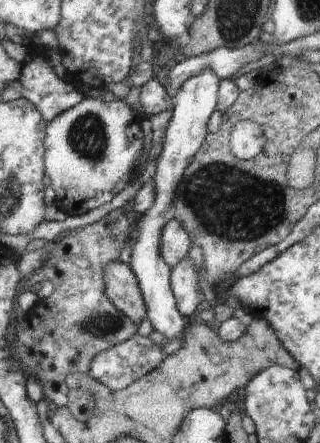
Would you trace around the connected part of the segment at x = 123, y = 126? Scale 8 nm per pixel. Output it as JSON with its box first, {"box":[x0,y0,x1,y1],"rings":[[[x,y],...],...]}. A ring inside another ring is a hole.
{"box":[44,96,143,215],"rings":[[[86,96],[83,101],[75,104],[75,107],[47,123],[44,137],[44,170],[51,179],[50,186],[55,190],[56,197],[61,201],[71,201],[71,209],[67,211],[69,215],[85,215],[90,209],[101,207],[133,181],[133,165],[143,150],[143,133],[140,129],[143,120],[123,99],[103,101]]]}

